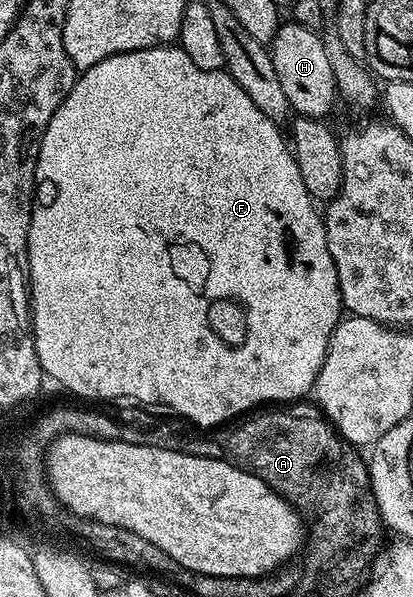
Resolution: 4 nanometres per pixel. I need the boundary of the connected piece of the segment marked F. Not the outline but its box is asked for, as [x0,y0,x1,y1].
[27,46,343,428]

